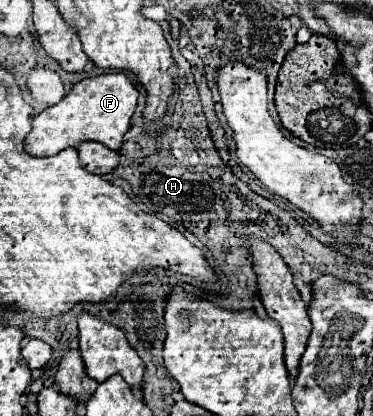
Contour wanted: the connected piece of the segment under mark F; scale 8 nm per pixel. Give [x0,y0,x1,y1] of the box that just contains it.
[25,72,139,156]

